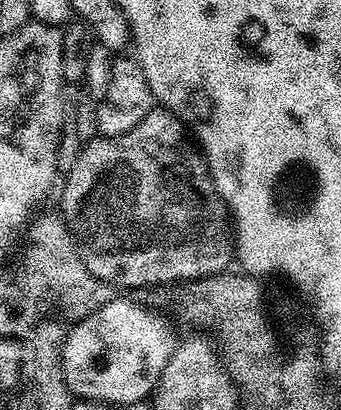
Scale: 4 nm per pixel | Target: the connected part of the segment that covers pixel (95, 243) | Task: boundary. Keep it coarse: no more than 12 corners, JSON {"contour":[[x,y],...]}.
{"contour":[[163,106],[85,143],[59,207],[94,278],[229,271],[234,232]]}

